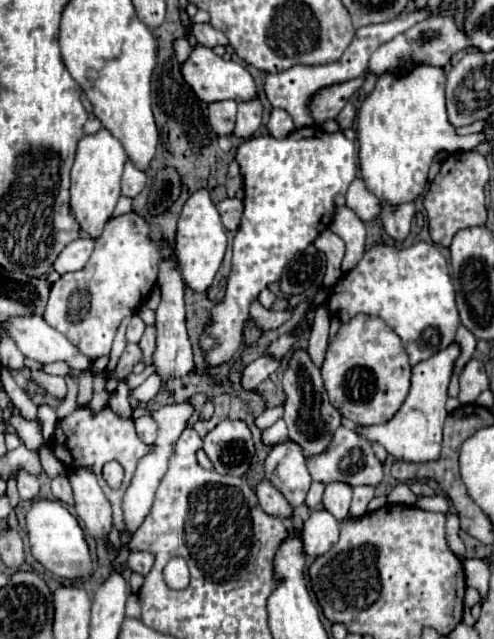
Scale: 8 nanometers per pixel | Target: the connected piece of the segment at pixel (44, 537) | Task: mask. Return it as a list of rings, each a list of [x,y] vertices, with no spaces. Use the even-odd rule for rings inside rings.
[[[34,499],[32,507],[26,513],[26,529],[30,539],[30,551],[38,563],[42,563],[48,571],[52,571],[58,577],[76,579],[84,577],[92,571],[92,561],[88,553],[88,543],[84,539],[84,533],[76,521],[76,517],[70,515],[70,511],[60,501],[50,499]]]

